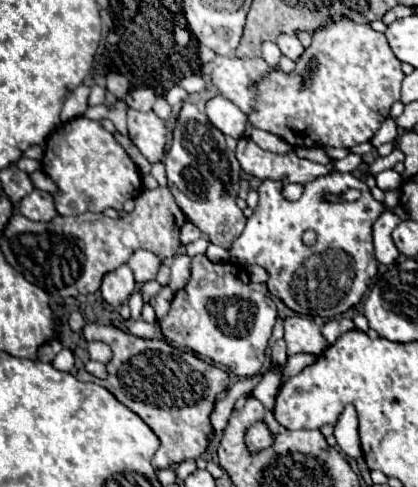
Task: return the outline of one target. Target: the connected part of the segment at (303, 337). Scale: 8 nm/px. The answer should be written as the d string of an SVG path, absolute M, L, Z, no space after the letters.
M291 316L285 318L283 324L285 324L287 356L295 356L295 354L319 356L329 346L321 334L321 328L311 318Z

